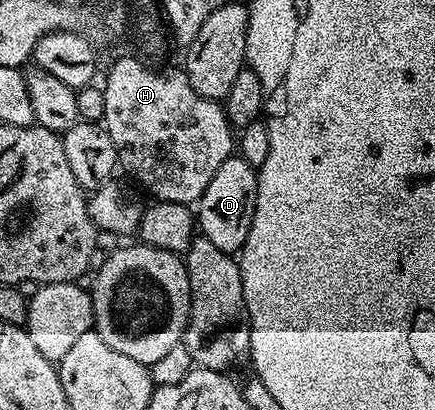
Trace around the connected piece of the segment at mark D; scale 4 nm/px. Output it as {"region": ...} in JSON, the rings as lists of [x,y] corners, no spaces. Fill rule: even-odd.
{"region":[[[232,156],[213,172],[213,180],[209,180],[209,188],[199,197],[197,203],[197,230],[202,237],[221,248],[221,252],[232,256],[238,255],[245,240],[249,236],[249,224],[253,220],[253,212],[257,204],[257,188],[259,176],[256,167],[250,166],[243,158]]]}

